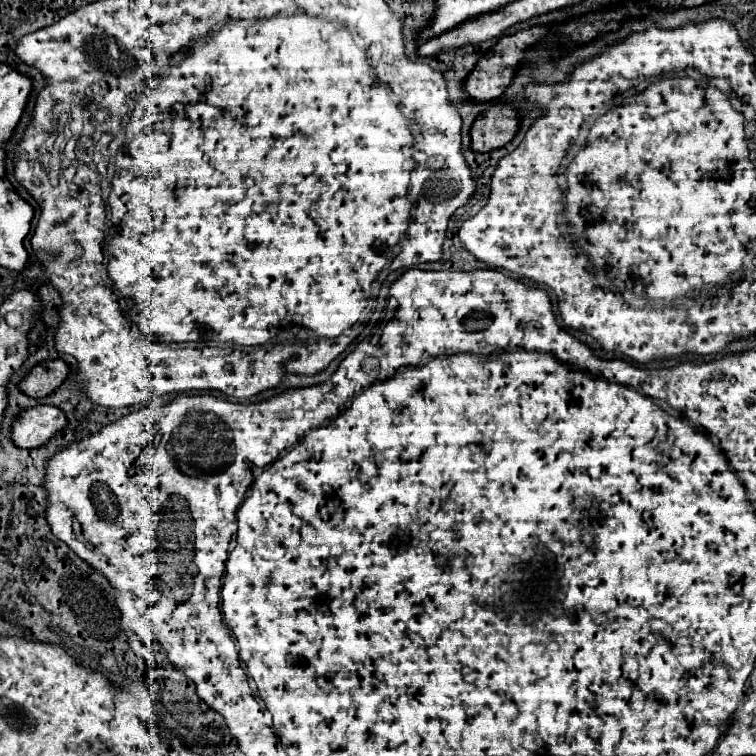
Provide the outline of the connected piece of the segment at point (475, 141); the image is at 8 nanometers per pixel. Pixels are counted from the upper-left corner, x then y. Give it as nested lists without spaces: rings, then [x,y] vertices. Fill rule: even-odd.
[[[509,105],[487,107],[471,125],[471,149],[489,153],[513,139],[519,127],[519,115]]]

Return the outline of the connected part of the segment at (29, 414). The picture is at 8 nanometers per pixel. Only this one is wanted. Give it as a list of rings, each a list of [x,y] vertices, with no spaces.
[[[37,405],[21,413],[13,423],[13,443],[23,449],[35,449],[45,445],[51,437],[67,427],[67,417],[59,407]]]

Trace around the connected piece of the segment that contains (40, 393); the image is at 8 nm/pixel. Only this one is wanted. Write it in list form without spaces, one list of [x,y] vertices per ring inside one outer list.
[[[55,359],[55,361],[39,363],[37,367],[33,367],[33,371],[21,381],[19,387],[25,395],[43,399],[55,393],[67,377],[69,377],[69,365],[61,359]]]

